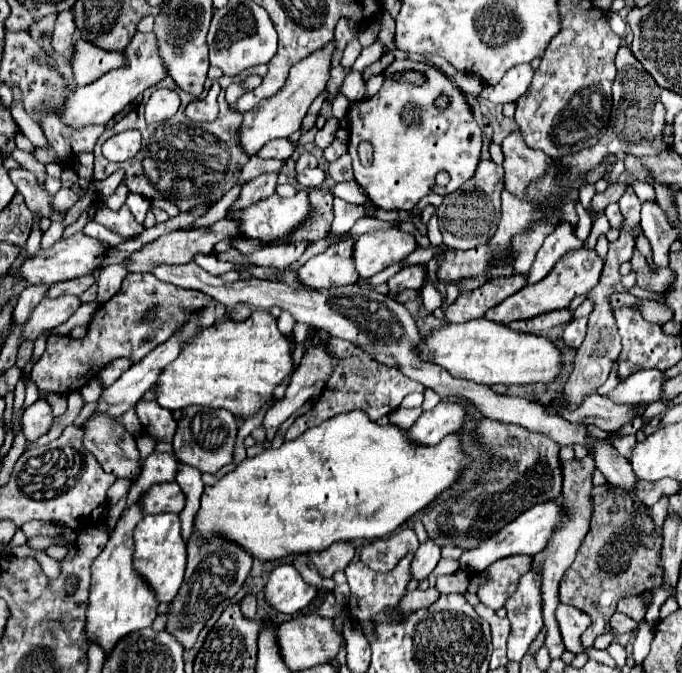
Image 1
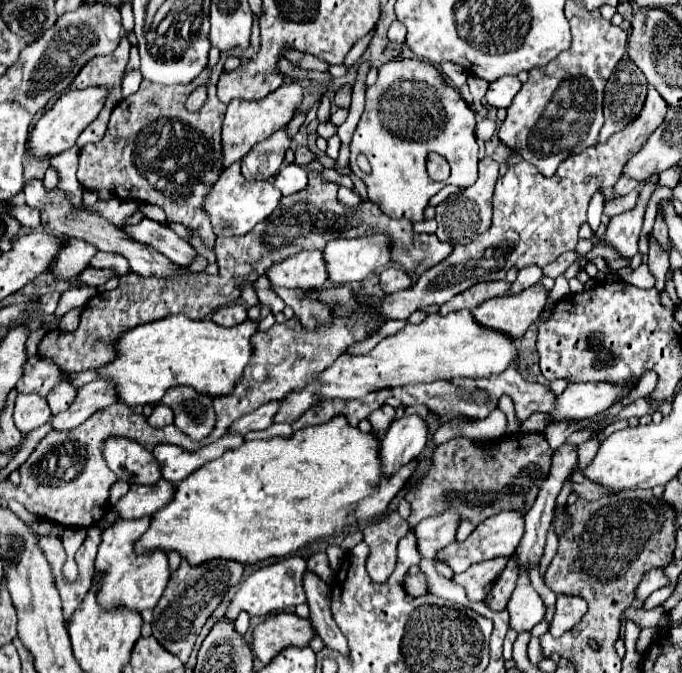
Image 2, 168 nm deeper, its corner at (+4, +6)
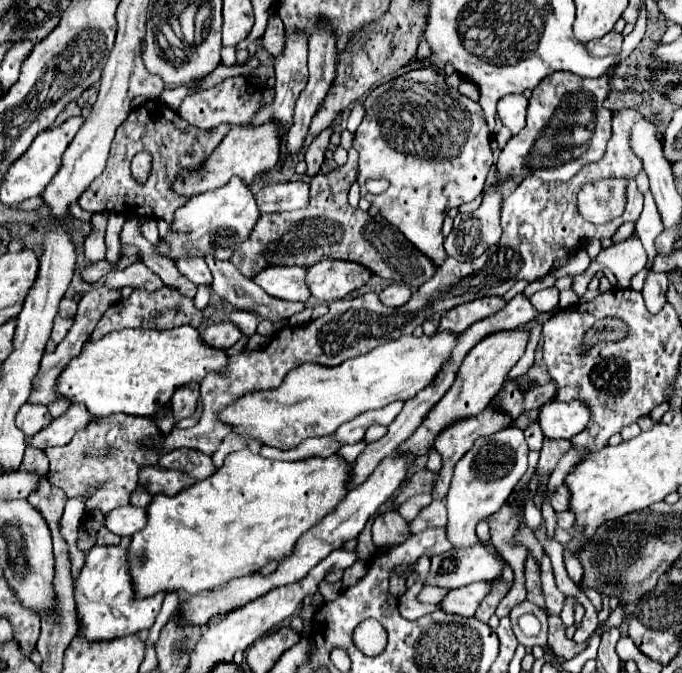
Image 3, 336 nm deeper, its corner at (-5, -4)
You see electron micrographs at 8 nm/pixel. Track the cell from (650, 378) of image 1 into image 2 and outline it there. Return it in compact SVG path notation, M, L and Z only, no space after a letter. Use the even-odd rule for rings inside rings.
M608 382L570 384L556 400L556 408L550 412L550 418L554 422L592 418L614 406L628 392L630 390L616 390L616 386L608 386Z

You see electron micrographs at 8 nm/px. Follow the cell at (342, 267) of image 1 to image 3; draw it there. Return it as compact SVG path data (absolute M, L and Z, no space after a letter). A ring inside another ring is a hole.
M269 266L251 280L279 300L305 302L311 296L305 284L305 268L301 266Z

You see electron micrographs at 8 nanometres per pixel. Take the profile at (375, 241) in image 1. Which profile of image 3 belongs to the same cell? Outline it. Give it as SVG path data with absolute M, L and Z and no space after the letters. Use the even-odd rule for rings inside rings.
M321 260L307 268L305 284L319 302L331 302L345 298L349 292L367 284L371 274L361 264L341 260Z

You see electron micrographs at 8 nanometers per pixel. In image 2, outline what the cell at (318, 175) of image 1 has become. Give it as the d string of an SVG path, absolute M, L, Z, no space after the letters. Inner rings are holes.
M286 164L280 168L276 180L274 180L274 186L284 194L294 194L294 192L300 192L304 186L308 184L308 172L298 166L298 164Z

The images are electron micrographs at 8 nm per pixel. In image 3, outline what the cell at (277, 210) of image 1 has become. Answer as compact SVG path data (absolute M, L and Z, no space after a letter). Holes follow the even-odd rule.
M237 176L231 178L225 186L201 192L189 198L181 208L177 208L171 220L171 232L163 238L169 244L169 250L157 248L161 256L179 260L181 256L207 256L211 254L217 260L229 260L235 252L235 244L241 244L249 238L255 222L259 220L259 210L249 186Z

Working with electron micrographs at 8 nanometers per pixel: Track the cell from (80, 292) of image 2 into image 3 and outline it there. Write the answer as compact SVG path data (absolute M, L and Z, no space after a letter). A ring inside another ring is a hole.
M57 316L57 320L53 322L53 332L51 332L51 340L55 342L55 344L59 344L63 338L65 338L65 334L67 334L67 330L73 326L73 318L61 318L61 316Z

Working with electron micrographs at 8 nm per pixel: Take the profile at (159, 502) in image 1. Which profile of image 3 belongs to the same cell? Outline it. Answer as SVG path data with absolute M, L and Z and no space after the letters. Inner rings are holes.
M125 506L125 508L115 508L105 516L105 526L117 534L117 536L133 536L137 530L141 530L147 522L145 508L135 508L135 506Z

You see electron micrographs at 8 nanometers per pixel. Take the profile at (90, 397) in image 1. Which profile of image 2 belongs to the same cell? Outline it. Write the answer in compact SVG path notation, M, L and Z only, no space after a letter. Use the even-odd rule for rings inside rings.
M60 382L50 394L48 394L48 404L50 404L50 410L52 414L60 414L64 412L70 404L72 404L72 398L76 396L76 386L72 382Z

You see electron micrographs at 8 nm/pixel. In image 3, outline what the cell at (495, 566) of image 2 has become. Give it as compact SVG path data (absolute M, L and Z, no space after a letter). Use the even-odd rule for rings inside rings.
M475 582L463 588L449 590L445 598L441 600L441 608L447 614L459 614L459 616L473 616L479 602L489 594L491 582Z

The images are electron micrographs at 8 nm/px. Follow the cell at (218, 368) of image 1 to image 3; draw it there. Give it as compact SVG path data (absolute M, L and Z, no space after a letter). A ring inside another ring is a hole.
M177 326L173 330L119 330L103 336L101 340L89 340L81 354L59 374L55 390L69 404L83 404L93 416L111 416L117 412L149 416L171 400L175 388L187 382L201 382L209 372L225 370L225 364L225 350L217 350L201 342L199 332L191 326Z

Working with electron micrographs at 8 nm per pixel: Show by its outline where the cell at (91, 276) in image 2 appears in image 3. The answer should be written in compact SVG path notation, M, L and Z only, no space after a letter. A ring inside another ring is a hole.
M133 262L131 266L127 266L121 272L109 272L105 286L109 286L109 288L131 286L131 288L143 288L143 290L159 290L163 286L163 282L143 262Z

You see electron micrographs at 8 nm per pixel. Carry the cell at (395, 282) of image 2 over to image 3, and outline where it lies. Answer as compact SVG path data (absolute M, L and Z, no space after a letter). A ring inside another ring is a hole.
M389 284L379 292L379 300L389 308L399 308L407 304L409 298L411 298L411 290L405 284Z

